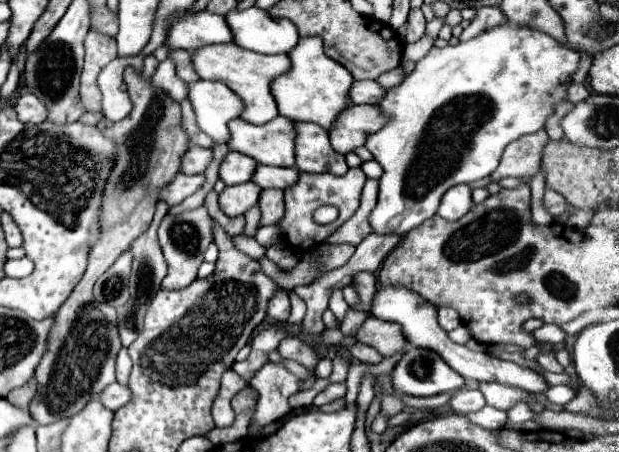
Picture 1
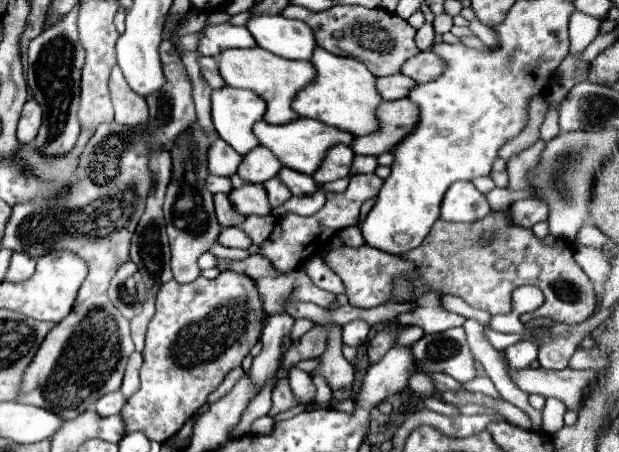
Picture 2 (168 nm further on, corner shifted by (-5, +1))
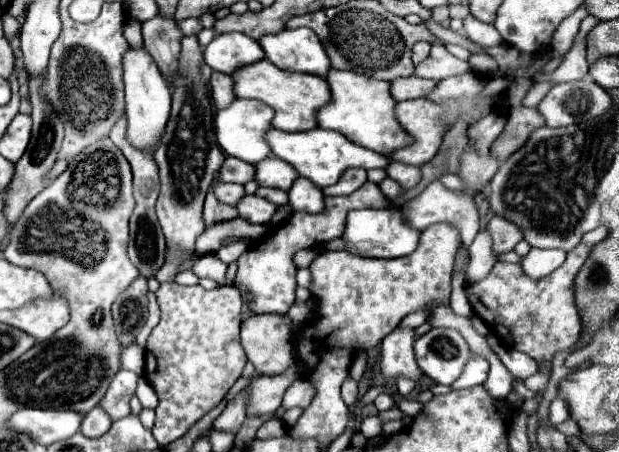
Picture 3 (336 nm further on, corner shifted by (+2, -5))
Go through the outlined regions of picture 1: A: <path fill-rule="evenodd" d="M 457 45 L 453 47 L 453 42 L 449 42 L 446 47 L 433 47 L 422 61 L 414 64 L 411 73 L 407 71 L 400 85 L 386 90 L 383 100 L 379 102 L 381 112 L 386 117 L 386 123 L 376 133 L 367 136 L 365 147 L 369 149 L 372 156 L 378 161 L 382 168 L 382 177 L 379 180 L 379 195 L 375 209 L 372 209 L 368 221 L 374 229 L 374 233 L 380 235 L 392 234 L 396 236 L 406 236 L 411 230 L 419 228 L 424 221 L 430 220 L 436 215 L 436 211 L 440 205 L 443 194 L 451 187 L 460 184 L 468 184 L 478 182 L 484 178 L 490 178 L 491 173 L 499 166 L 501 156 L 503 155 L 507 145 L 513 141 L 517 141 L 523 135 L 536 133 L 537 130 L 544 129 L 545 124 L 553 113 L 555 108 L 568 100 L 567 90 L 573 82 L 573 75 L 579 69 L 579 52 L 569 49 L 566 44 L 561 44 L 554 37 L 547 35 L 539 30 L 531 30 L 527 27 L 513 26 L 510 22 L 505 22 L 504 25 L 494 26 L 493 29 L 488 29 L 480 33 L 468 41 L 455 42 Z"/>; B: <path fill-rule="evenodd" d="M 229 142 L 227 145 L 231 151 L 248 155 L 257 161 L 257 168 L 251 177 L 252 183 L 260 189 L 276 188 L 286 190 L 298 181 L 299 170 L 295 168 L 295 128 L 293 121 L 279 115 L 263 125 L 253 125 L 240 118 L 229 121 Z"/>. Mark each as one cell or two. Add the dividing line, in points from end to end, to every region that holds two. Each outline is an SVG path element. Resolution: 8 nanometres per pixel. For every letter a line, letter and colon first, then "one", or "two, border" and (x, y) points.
A: one
B: two, border (257, 164), (276, 165), (294, 167)

